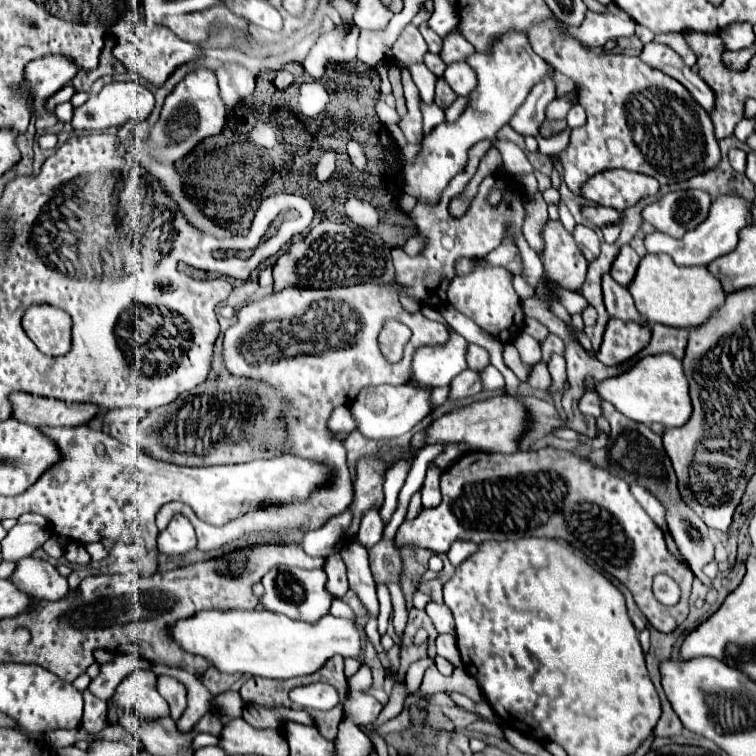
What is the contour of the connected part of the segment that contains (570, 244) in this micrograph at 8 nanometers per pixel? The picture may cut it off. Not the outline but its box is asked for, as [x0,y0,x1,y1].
[541,221,587,291]

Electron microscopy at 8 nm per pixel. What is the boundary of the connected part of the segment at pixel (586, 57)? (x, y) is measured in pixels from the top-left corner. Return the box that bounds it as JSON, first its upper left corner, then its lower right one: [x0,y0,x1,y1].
[527,19,721,195]

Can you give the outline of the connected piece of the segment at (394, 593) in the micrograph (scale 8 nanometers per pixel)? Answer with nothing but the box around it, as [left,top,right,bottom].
[387,583,407,636]

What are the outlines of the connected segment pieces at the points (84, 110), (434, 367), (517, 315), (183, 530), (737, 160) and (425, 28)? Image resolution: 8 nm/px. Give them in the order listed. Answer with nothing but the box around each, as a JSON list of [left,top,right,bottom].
[[71,81,155,131],[413,305,467,387],[447,261,523,343],[159,517,195,555],[729,149,747,173],[419,23,443,53]]

